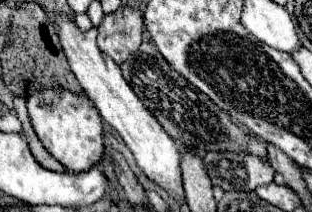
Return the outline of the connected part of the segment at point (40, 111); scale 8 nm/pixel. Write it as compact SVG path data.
M62 89L36 91L36 95L28 97L28 113L42 145L66 169L70 169L72 173L84 173L100 163L104 155L102 119L88 97Z

